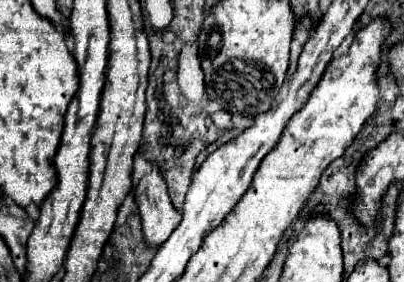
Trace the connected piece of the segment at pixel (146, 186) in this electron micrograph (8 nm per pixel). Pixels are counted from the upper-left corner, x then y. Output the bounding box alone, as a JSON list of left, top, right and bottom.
[134,163,182,247]

